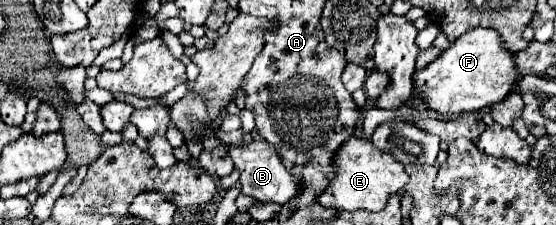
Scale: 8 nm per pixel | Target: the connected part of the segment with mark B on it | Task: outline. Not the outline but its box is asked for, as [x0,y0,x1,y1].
[228,139,298,205]

